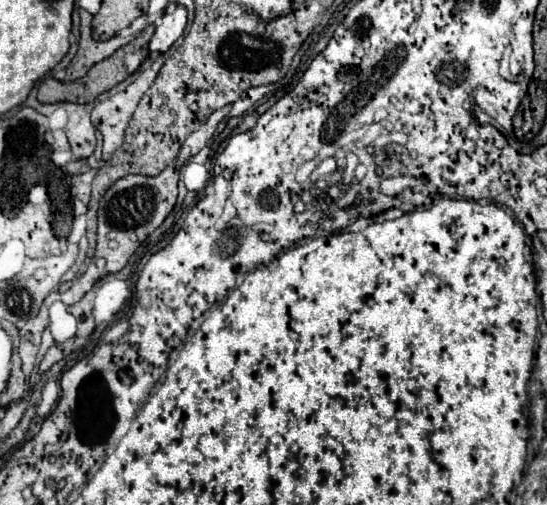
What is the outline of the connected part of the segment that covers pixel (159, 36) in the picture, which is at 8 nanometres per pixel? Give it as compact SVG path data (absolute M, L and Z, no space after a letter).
M173 4L171 8L165 10L161 22L157 24L155 34L149 42L149 50L161 54L167 52L173 46L173 42L183 34L185 26L187 26L187 10L179 4Z

